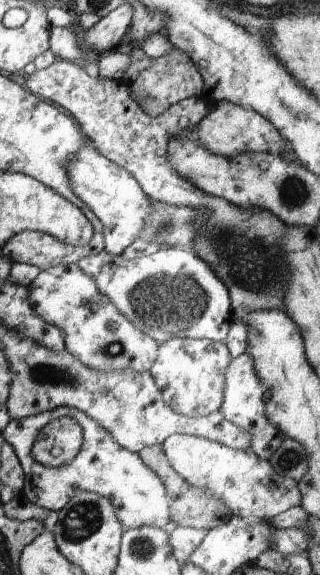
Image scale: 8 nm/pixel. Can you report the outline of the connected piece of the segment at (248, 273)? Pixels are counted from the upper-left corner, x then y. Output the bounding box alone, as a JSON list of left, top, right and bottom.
[24,57,290,319]

